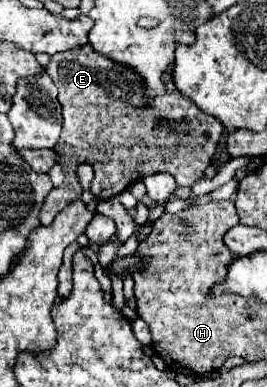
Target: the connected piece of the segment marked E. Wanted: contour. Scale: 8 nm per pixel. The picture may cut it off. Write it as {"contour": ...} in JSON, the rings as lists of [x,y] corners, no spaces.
{"contour":[[[89,45],[57,53],[53,57],[53,67],[51,61],[47,65],[47,75],[55,81],[59,89],[59,103],[63,107],[63,131],[55,151],[59,153],[59,163],[65,171],[65,183],[55,187],[43,201],[39,213],[41,225],[49,225],[67,203],[83,195],[83,187],[77,177],[77,167],[81,163],[93,167],[95,179],[91,181],[91,195],[103,201],[123,193],[135,181],[159,171],[171,173],[177,185],[189,187],[209,167],[225,127],[175,91],[169,73],[167,87],[171,87],[171,91],[167,91],[163,99],[155,99],[155,115],[163,115],[167,119],[189,119],[191,131],[187,139],[179,139],[175,133],[167,131],[167,127],[155,127],[155,115],[151,115],[151,111],[139,111],[139,103],[143,103],[139,79],[135,79],[127,67],[119,67],[119,63],[111,63],[109,59],[95,55]]]}

